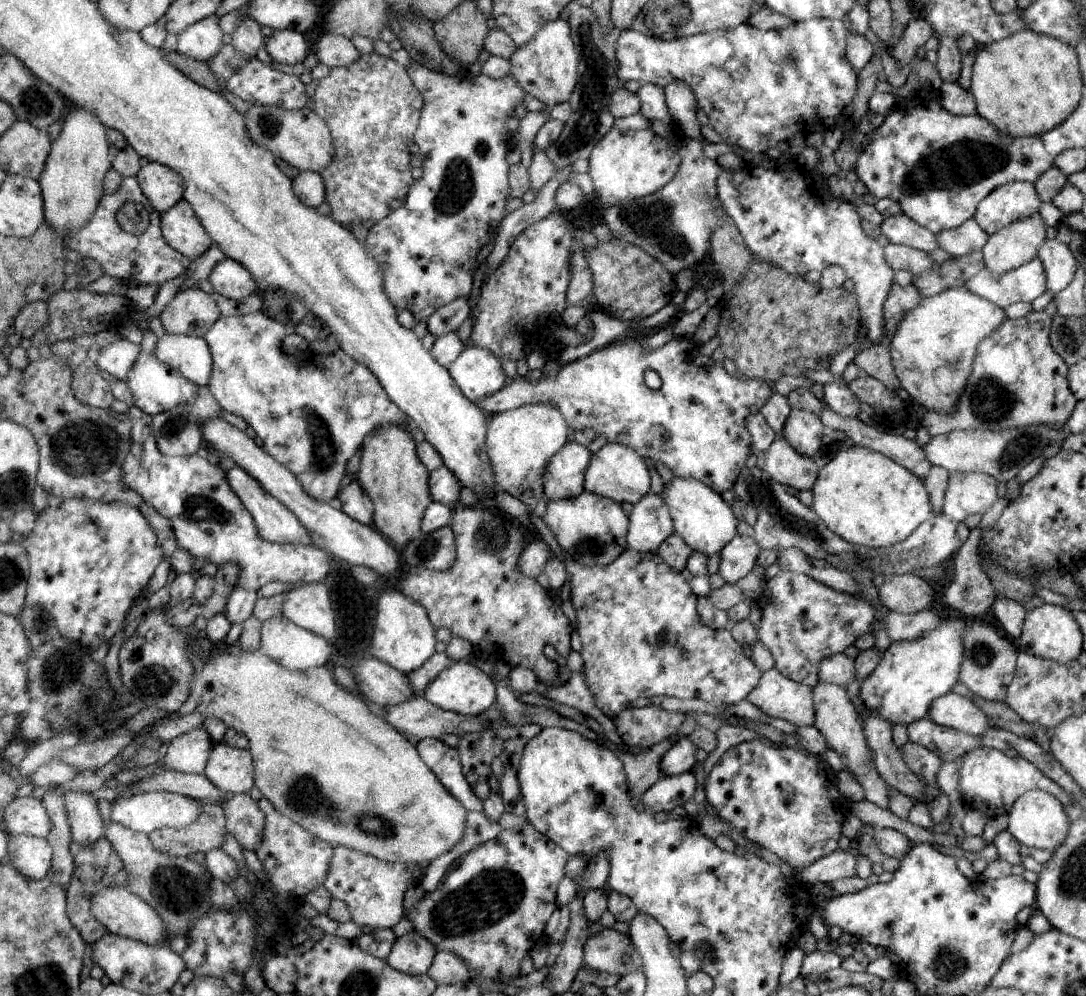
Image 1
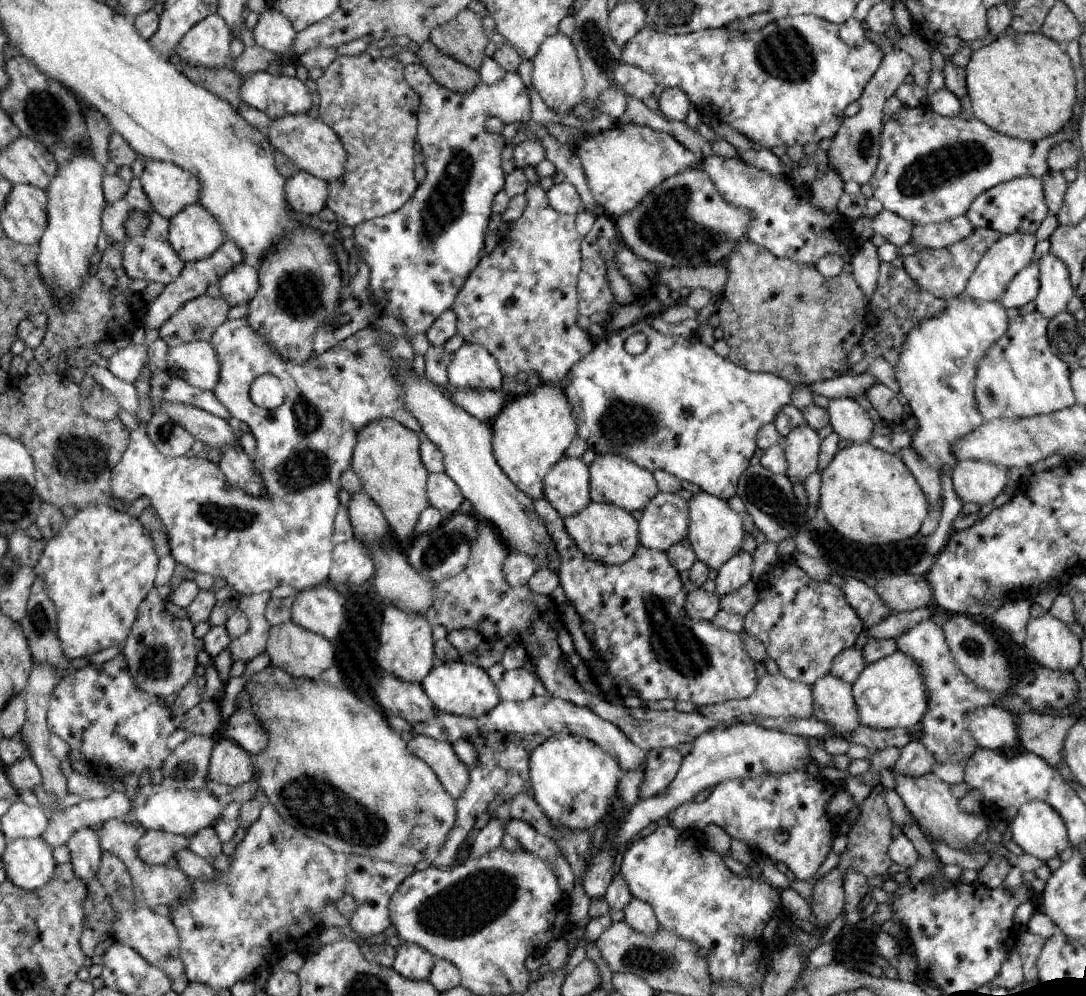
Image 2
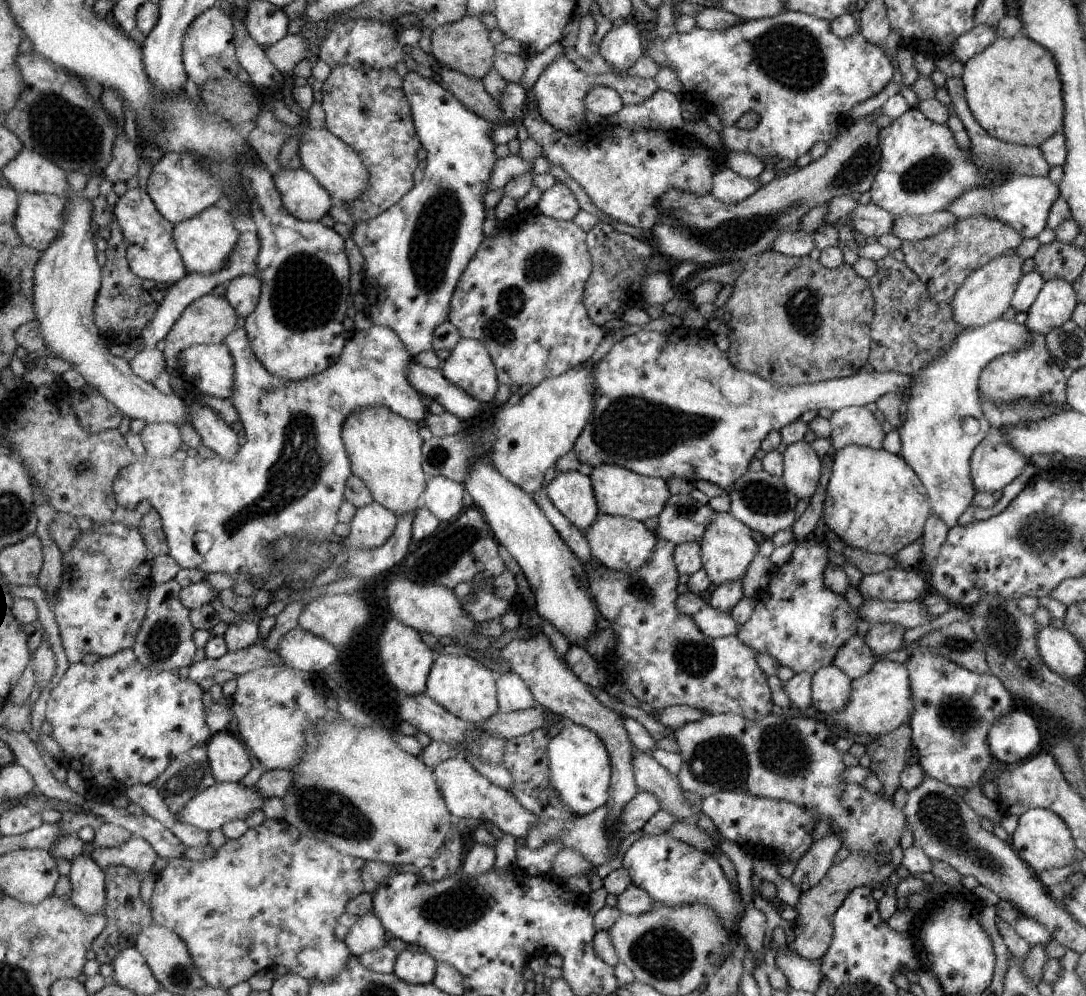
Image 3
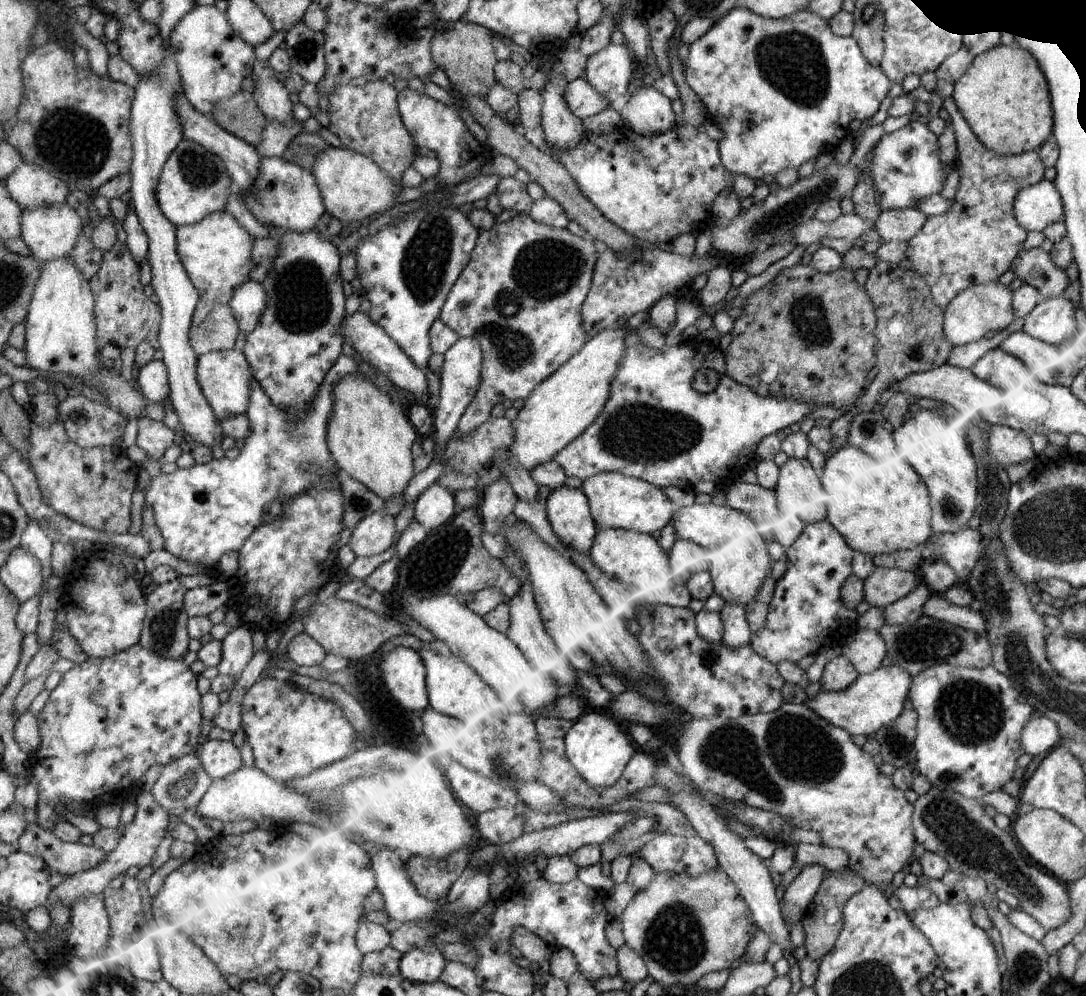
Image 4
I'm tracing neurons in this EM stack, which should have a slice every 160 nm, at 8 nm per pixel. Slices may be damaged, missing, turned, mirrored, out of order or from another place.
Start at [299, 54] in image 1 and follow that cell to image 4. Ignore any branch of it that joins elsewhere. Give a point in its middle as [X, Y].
[249, 21]

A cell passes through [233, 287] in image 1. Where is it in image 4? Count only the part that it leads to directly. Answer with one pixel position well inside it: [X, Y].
[249, 300]

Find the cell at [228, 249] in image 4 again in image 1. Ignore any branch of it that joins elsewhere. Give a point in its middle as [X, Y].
[183, 228]

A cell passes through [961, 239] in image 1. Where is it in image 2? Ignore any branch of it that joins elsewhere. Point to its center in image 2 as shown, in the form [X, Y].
[932, 236]

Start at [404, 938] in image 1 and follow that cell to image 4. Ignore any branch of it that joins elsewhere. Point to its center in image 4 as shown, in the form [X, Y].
[426, 966]

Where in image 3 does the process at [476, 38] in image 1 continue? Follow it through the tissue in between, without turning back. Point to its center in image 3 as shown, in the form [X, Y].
[466, 46]

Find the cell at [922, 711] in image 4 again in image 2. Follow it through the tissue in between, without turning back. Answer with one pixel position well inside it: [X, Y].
[951, 696]

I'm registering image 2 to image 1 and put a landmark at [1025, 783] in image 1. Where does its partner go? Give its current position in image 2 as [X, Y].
[1025, 783]

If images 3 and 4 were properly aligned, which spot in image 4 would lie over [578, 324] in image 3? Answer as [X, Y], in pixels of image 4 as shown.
[573, 327]

